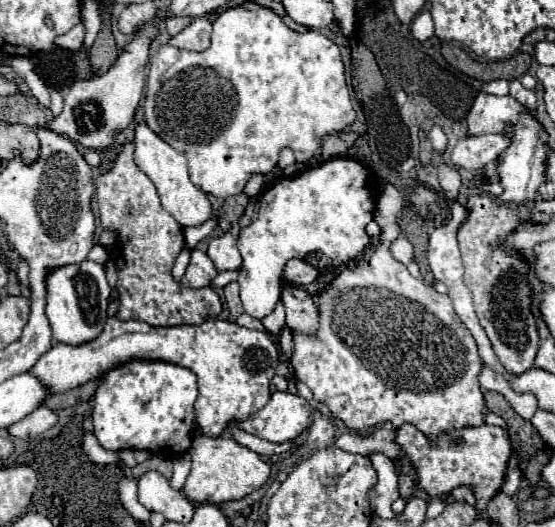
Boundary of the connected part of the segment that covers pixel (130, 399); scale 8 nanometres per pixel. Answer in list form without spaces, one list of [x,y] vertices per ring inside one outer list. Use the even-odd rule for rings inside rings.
[[[133,360],[107,372],[93,398],[93,428],[99,444],[105,450],[147,450],[151,454],[179,456],[191,446],[191,430],[195,424],[195,400],[197,400],[197,376],[181,366],[159,360]]]

